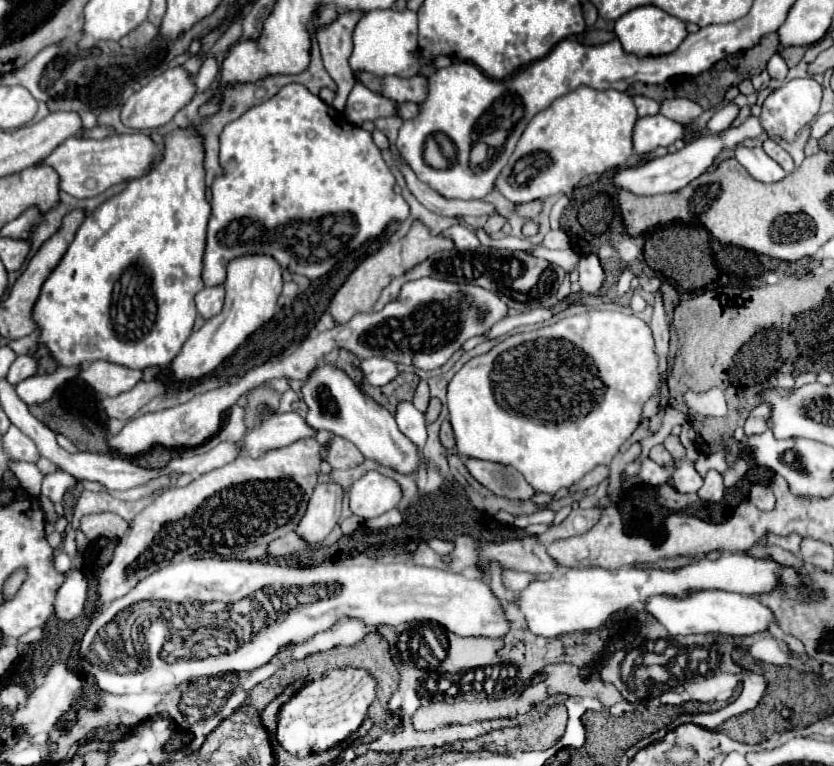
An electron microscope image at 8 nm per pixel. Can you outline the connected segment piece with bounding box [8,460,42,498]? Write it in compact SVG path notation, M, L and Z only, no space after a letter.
M10 460L10 470L16 474L16 478L20 480L20 486L30 494L30 496L40 496L40 484L42 484L42 476L40 470L30 464L30 462L20 462L20 460Z

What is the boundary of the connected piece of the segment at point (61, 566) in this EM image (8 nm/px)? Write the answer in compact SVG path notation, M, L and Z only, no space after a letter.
M56 552L56 556L54 556L54 566L56 566L56 572L58 572L58 574L66 574L66 572L72 568L72 560L70 560L66 554Z

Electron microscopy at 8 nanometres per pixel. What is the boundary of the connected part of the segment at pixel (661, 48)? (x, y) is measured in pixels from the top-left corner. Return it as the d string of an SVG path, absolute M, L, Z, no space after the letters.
M638 6L638 8L626 12L622 18L616 20L614 34L618 36L626 54L646 58L646 56L672 54L682 44L682 40L686 38L688 32L686 32L686 24L680 18L674 18L674 16L666 14L662 8L658 8L658 6Z

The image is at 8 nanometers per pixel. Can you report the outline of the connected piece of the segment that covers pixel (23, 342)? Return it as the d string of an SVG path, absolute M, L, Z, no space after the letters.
M34 332L34 334L26 336L26 338L20 338L20 340L14 340L14 342L8 342L8 346L10 346L16 354L28 354L28 352L36 354L36 352L40 352L40 348L36 346L36 338L38 338L38 332Z

